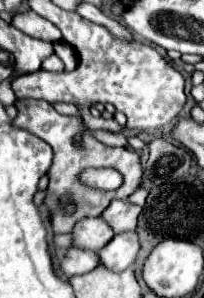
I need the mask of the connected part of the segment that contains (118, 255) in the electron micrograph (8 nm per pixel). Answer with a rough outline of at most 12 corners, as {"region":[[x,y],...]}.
{"region":[[136,231],[116,235],[98,251],[100,265],[120,273],[134,263]]}

